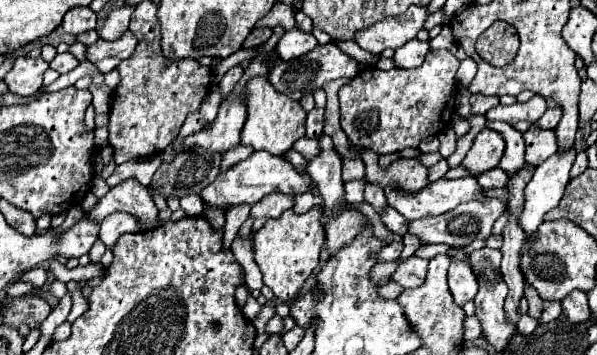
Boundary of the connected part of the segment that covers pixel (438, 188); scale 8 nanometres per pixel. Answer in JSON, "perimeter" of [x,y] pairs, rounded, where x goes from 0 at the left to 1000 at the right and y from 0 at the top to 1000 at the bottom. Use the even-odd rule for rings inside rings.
{"perimeter":[[[772,499],[772,504],[735,504],[702,538],[698,549],[672,549],[668,538],[645,538],[652,577],[662,583],[682,623],[702,617],[705,606],[739,606],[762,589],[782,566],[809,566],[812,532],[799,515],[796,499]]]}

